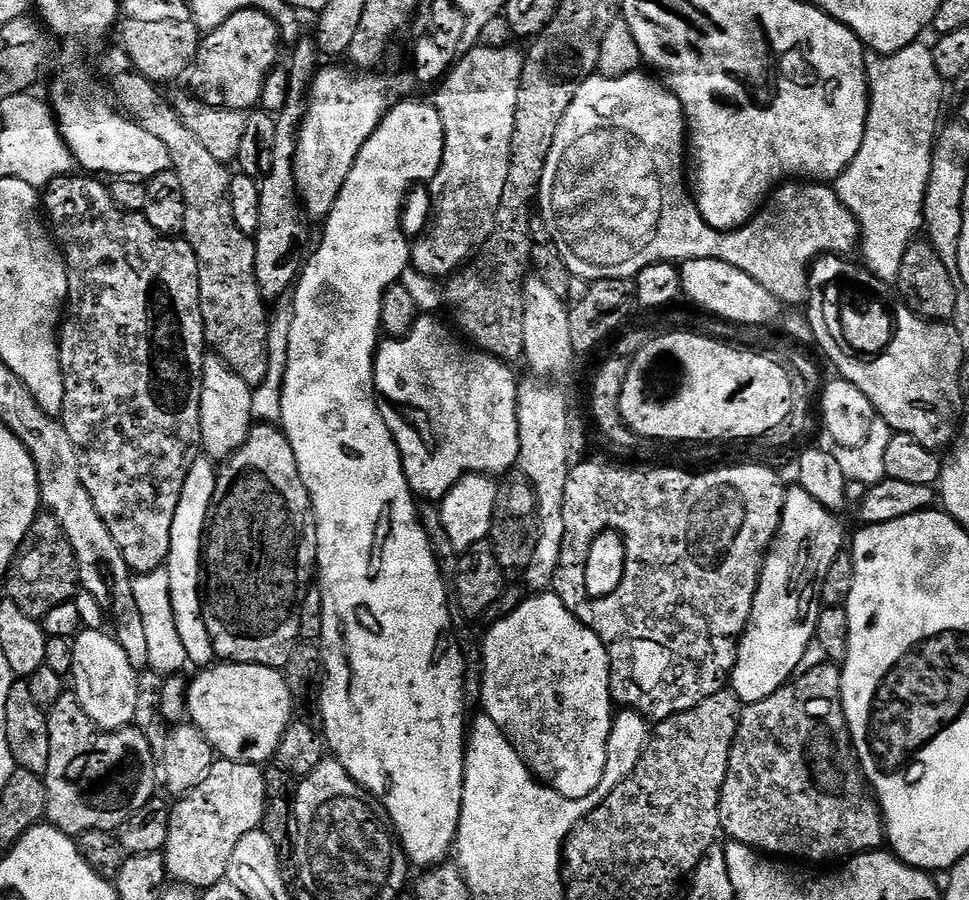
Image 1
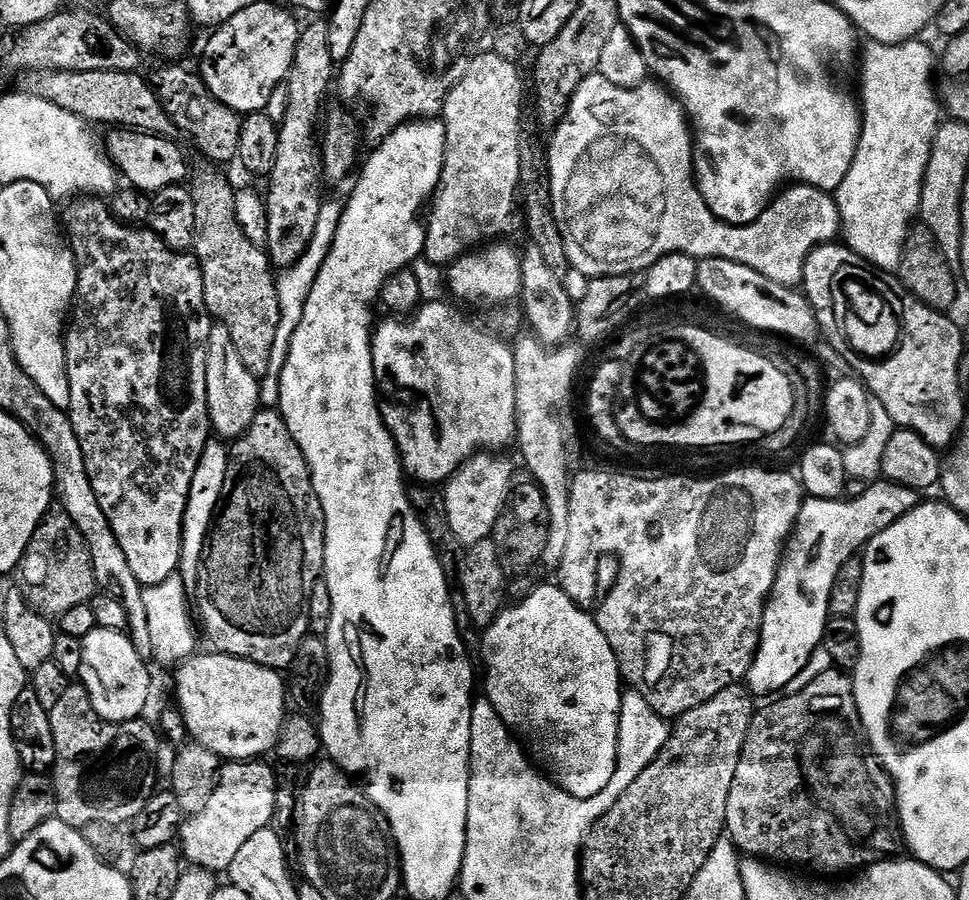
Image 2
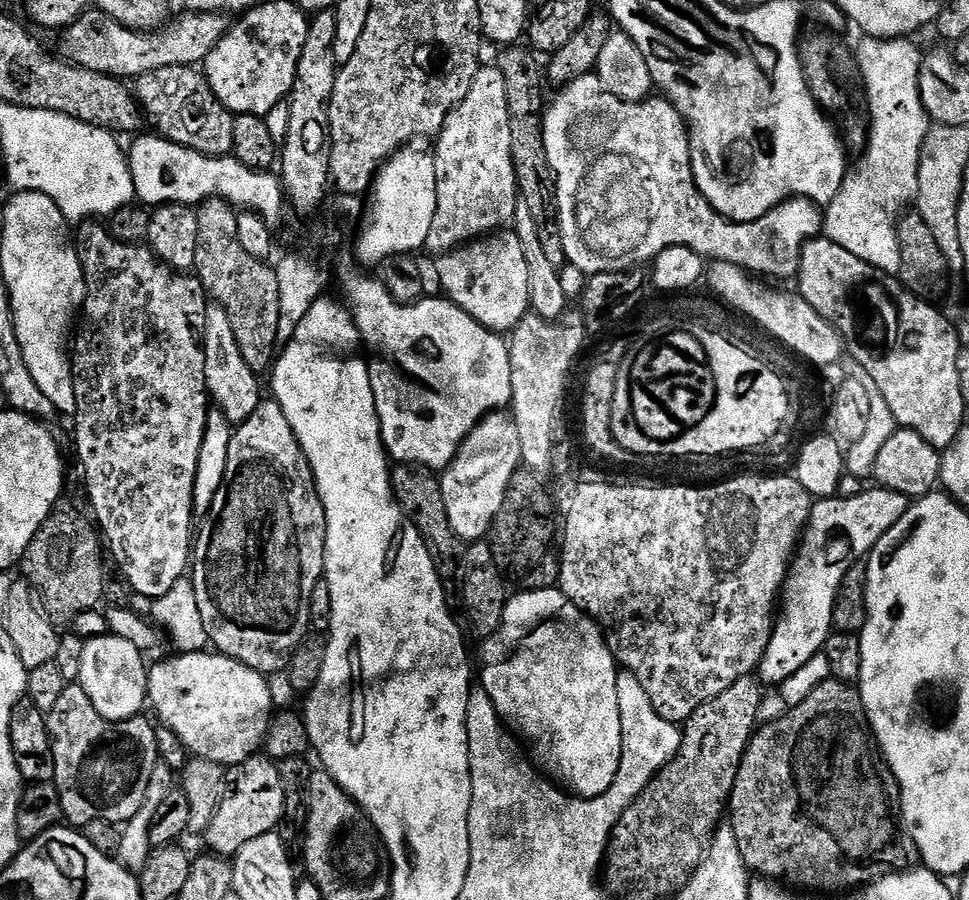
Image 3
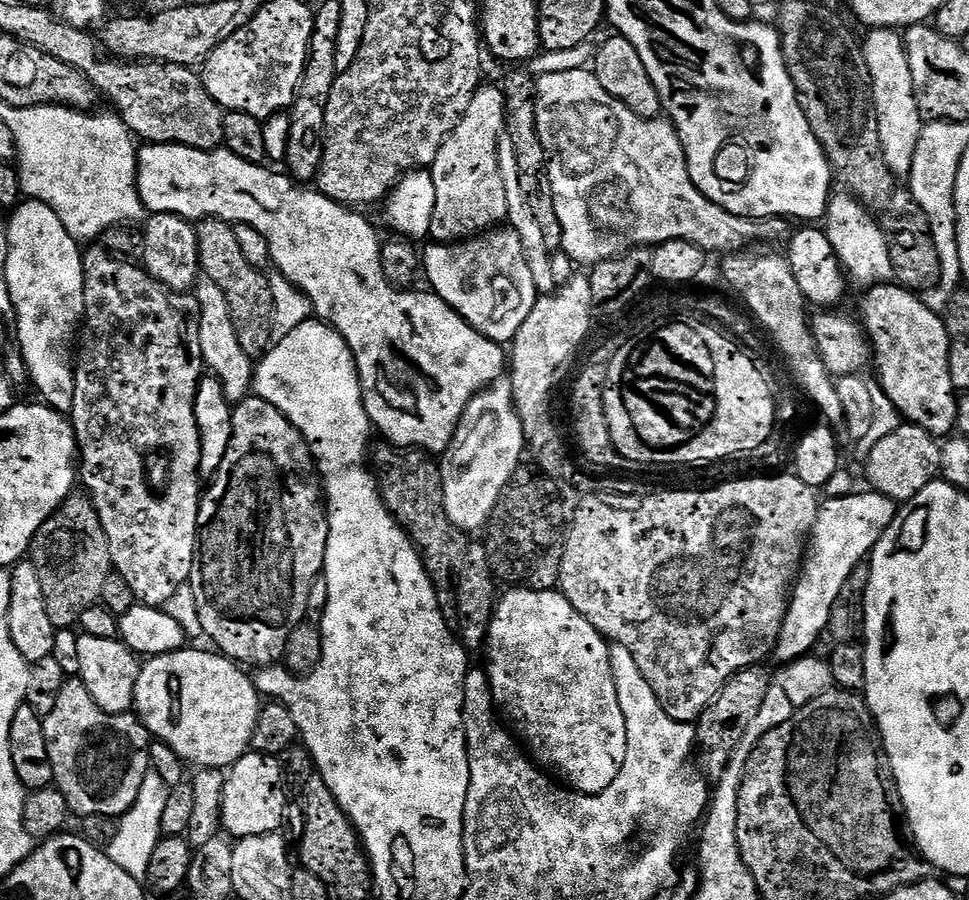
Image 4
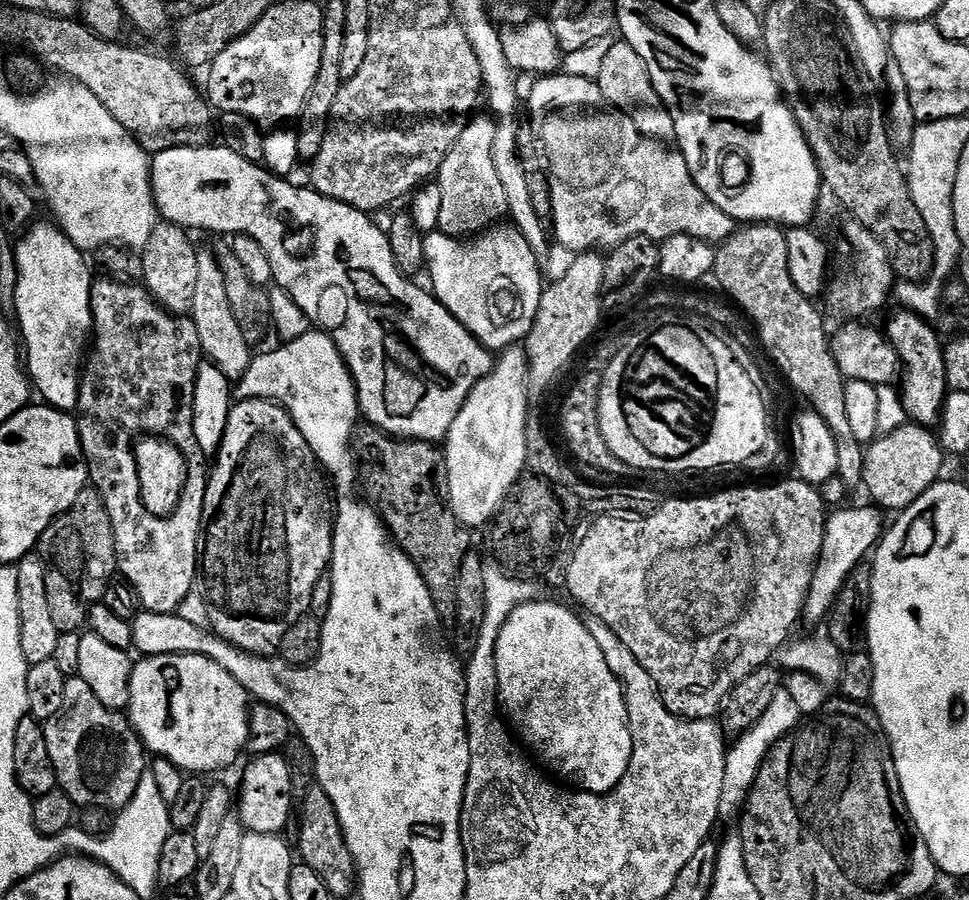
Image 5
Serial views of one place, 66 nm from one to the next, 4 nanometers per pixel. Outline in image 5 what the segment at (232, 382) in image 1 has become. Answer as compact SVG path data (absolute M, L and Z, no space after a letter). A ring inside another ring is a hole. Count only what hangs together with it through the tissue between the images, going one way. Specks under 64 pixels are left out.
M201 251L196 261L198 262L198 286L194 286L194 298L190 309L192 325L198 330L203 355L211 363L216 364L218 370L222 370L222 374L226 374L229 382L239 382L250 366L254 355L253 349L246 342L234 318L230 298L226 298L226 284L217 257Z

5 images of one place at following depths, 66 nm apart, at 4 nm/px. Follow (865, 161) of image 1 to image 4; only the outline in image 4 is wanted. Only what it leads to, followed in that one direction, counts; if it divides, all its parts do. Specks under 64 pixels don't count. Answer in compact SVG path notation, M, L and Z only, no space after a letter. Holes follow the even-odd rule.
M873 28L867 34L868 37L863 37L862 47L878 118L880 155L893 176L907 178L914 166L914 150L918 146L922 117L914 98L914 82L910 78L910 62L904 49L904 37L895 28ZM851 194L833 195L828 202L823 231L828 234L832 255L849 277L853 276L863 286L886 284L893 279L892 263L884 231L880 229L877 217ZM849 272L849 273L848 273Z

